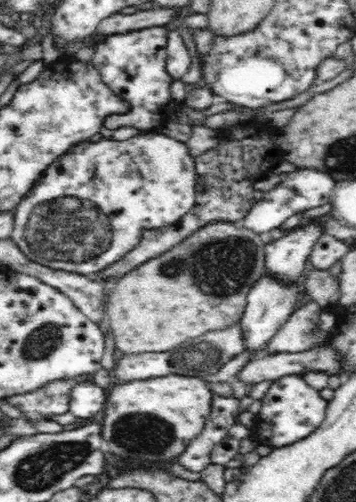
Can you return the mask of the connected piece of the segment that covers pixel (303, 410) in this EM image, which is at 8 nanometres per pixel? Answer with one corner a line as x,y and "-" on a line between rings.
290,375
279,378
272,381
272,386
268,388
266,395
262,398
262,406
258,414
254,416
256,421
250,436
257,444
269,446
271,450
294,444
294,442
306,438
306,436
312,434
318,426
321,426
326,418
327,407
328,401
321,396
321,392
310,387
310,385
302,379
301,375

